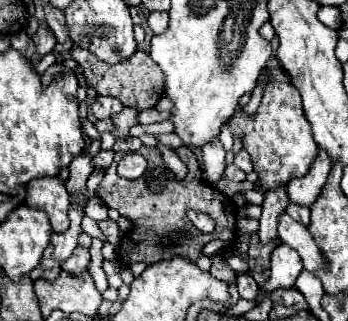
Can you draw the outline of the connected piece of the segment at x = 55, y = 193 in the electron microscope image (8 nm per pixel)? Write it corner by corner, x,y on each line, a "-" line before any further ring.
59,177
55,179
35,179
27,183
27,207
35,207
47,213
55,233
63,233
69,227
69,193

